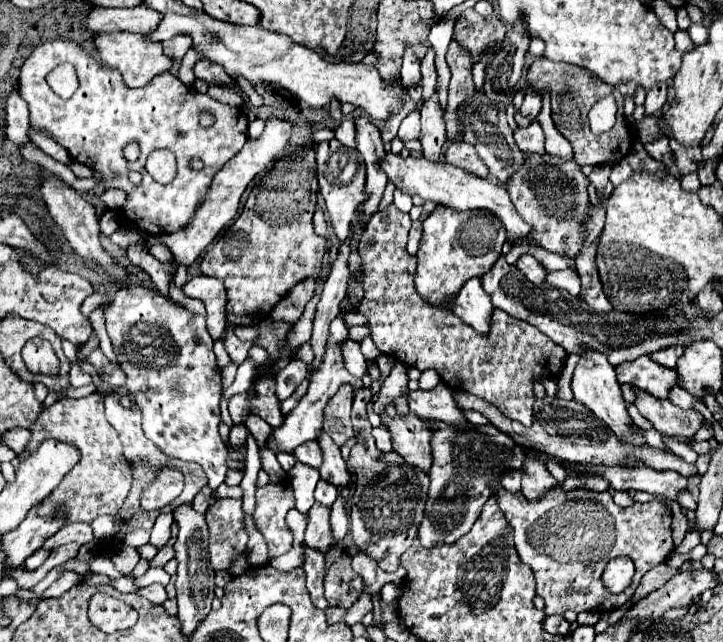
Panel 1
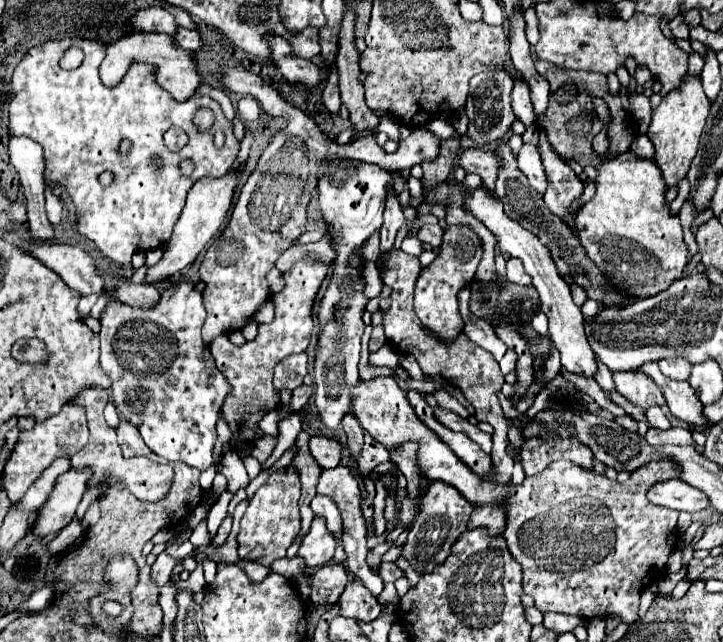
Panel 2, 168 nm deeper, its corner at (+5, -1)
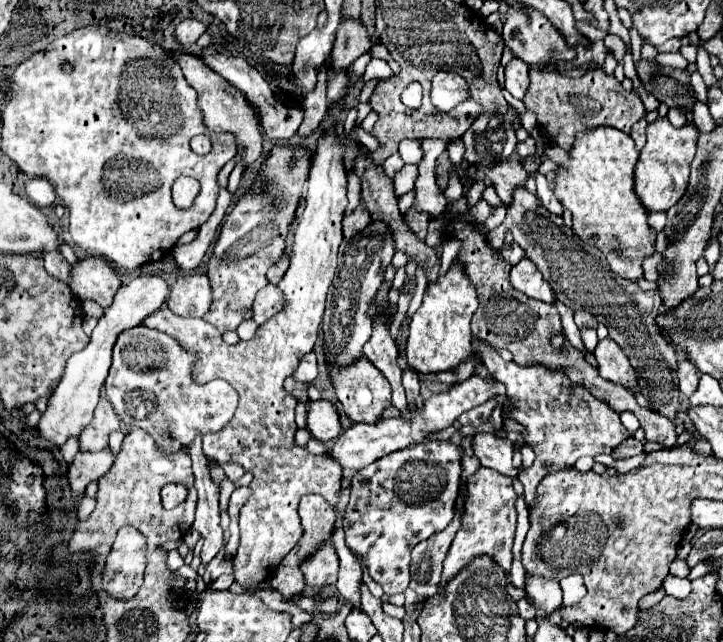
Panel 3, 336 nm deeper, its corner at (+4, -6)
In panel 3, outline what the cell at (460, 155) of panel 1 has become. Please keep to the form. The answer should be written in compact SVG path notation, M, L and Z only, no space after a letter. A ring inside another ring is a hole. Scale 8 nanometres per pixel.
M510 158L498 164L498 168L488 170L488 178L494 182L494 188L504 202L504 206L510 206L514 202L514 190L526 188L528 172L522 166L522 160Z

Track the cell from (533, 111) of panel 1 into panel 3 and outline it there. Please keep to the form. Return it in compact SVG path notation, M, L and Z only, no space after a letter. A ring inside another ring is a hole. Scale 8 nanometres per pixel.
M512 58L506 66L506 90L518 100L522 100L528 84L530 84L528 70L530 70L530 66L518 58Z

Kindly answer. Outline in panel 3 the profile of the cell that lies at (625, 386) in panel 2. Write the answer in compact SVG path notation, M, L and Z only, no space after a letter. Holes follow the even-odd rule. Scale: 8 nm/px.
M612 338L598 340L594 356L598 360L598 372L602 378L622 384L622 386L630 386L634 388L634 392L638 392L636 370L630 366L626 354Z

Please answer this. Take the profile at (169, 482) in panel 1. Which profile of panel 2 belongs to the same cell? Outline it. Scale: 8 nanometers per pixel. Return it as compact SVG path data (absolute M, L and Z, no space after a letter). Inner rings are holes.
M89 387L81 395L77 395L75 403L81 405L85 409L85 413L87 413L87 425L89 425L91 437L89 437L89 443L85 445L85 449L71 457L71 469L87 469L87 467L91 467L93 475L87 481L87 489L103 487L101 495L105 495L109 489L115 487L115 489L120 488L131 491L141 501L157 503L171 491L173 469L167 463L155 463L155 461L151 461L147 457L135 457L135 459L127 460L123 458L121 449L117 445L115 429L111 429L103 419L103 407L107 405L107 401L109 401L109 393L105 389L101 389L101 387ZM107 473L109 473L109 477L105 477Z

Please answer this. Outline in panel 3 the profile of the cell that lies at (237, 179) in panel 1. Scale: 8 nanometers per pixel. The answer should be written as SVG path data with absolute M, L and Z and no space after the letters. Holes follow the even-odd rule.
M138 276L130 284L126 284L118 290L116 300L100 318L86 348L72 354L70 360L66 362L62 382L58 384L56 392L50 396L48 408L36 426L36 430L40 432L42 438L52 440L56 446L62 446L70 436L80 436L82 428L92 420L92 412L98 404L100 390L104 386L104 380L106 380L110 364L112 364L112 348L114 348L120 332L140 326L144 322L144 318L148 318L152 312L156 312L166 302L168 290L170 288L162 276Z

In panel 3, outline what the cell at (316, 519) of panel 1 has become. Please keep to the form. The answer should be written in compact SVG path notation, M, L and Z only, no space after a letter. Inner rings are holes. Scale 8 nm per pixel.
M326 542L310 560L302 564L302 572L308 586L326 586L336 584L338 578L338 556L334 546Z

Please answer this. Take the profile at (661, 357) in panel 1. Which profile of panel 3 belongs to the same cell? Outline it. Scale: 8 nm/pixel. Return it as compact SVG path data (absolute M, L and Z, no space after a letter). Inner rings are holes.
M682 360L682 364L678 366L680 392L682 392L684 396L692 396L694 390L698 388L698 380L700 380L700 376L698 376L696 366L694 366L692 362L688 362L688 360Z

